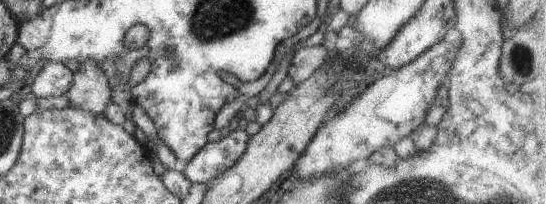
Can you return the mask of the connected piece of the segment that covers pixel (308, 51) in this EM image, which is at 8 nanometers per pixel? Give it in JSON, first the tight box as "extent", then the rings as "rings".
{"extent":[287,43,332,85],"rings":[[[325,43],[302,47],[290,59],[287,74],[295,80],[295,85],[304,82],[314,71],[324,65],[332,52]]]}

